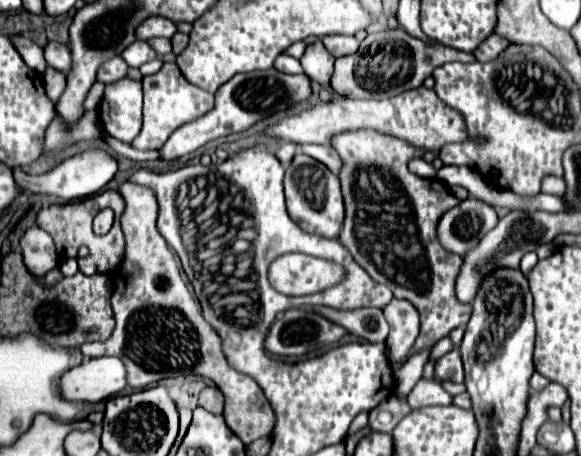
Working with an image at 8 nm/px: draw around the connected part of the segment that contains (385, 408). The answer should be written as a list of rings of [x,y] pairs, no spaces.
[[[392,398],[390,402],[382,402],[370,412],[370,428],[380,432],[390,432],[408,412],[410,412],[410,406],[396,398]]]

